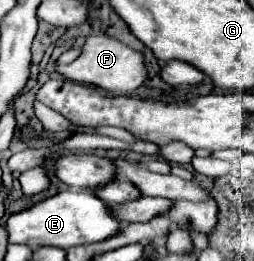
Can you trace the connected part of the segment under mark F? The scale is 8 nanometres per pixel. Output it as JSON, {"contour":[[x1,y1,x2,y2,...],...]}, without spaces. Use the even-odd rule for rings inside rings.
{"contour":[[106,35,88,37,88,41,84,43,80,51,80,57,70,65,58,65,58,73,64,79,72,79,76,83,86,83,86,85,94,85,106,91,124,91,124,93,140,87,148,79,144,55,124,45,122,41,114,37,106,37]]}

